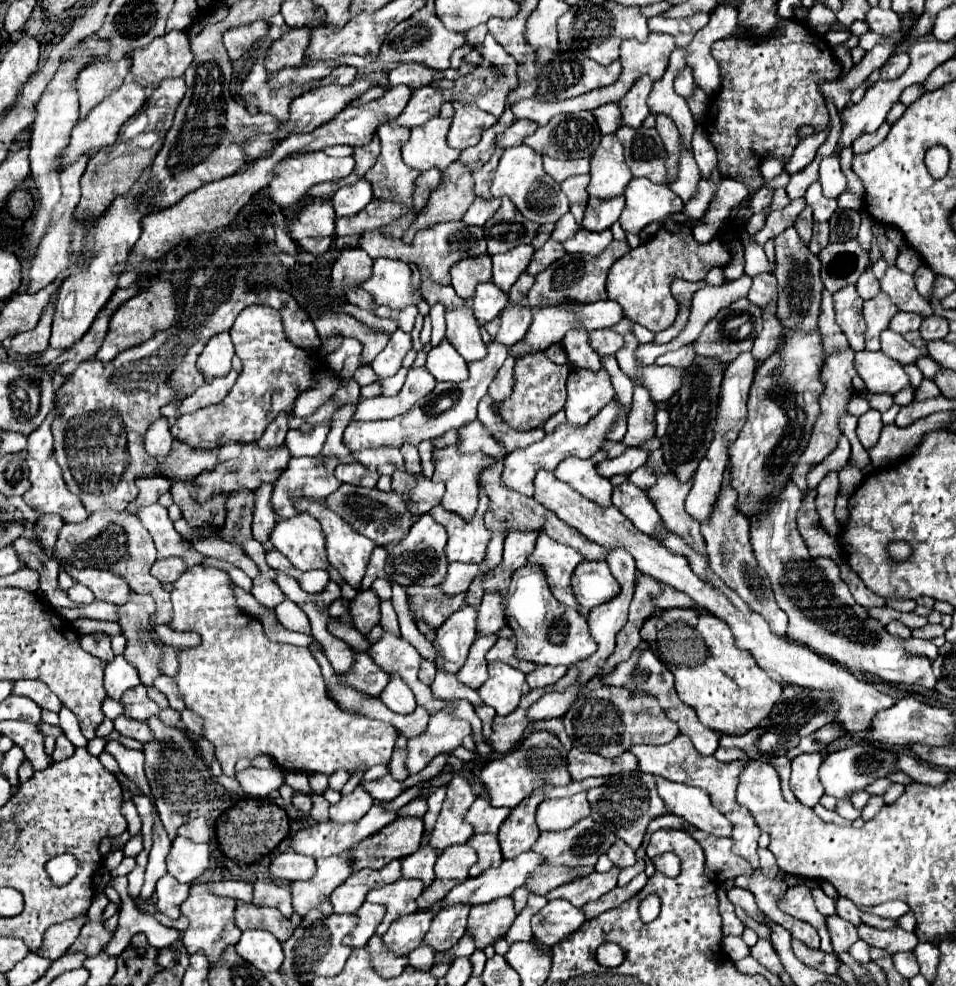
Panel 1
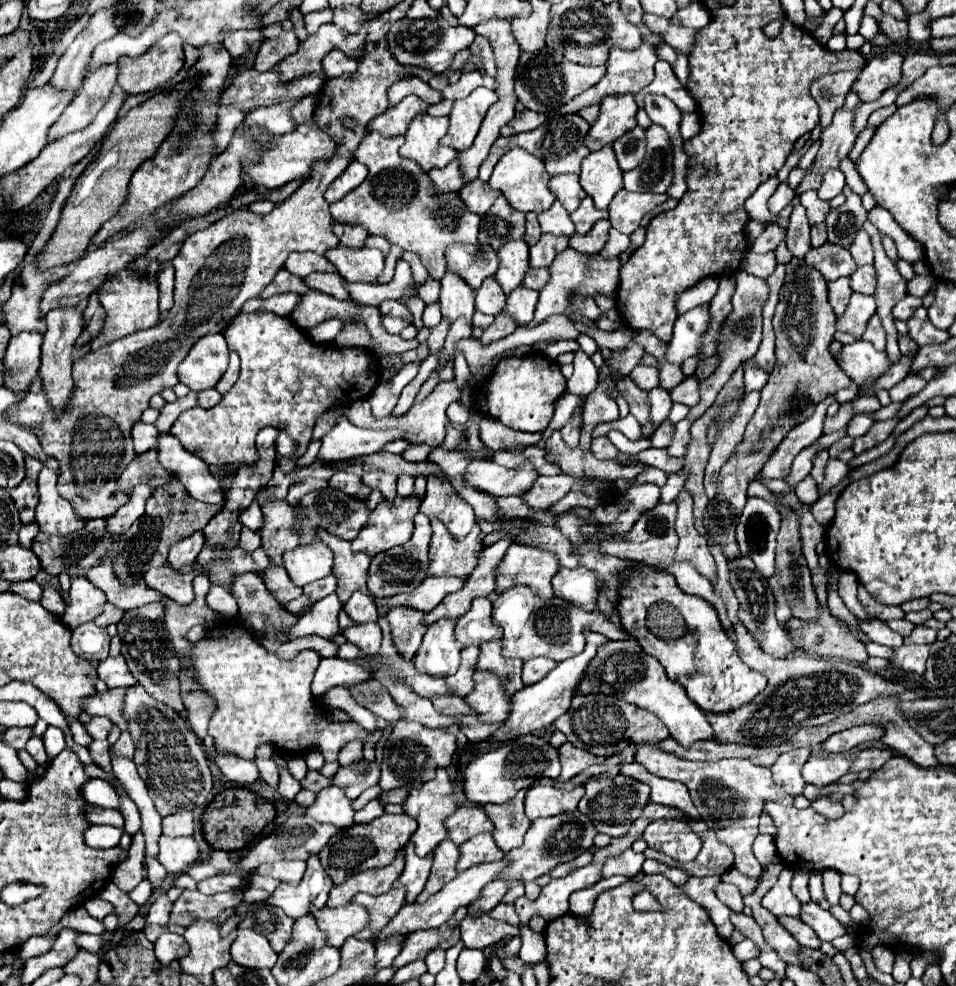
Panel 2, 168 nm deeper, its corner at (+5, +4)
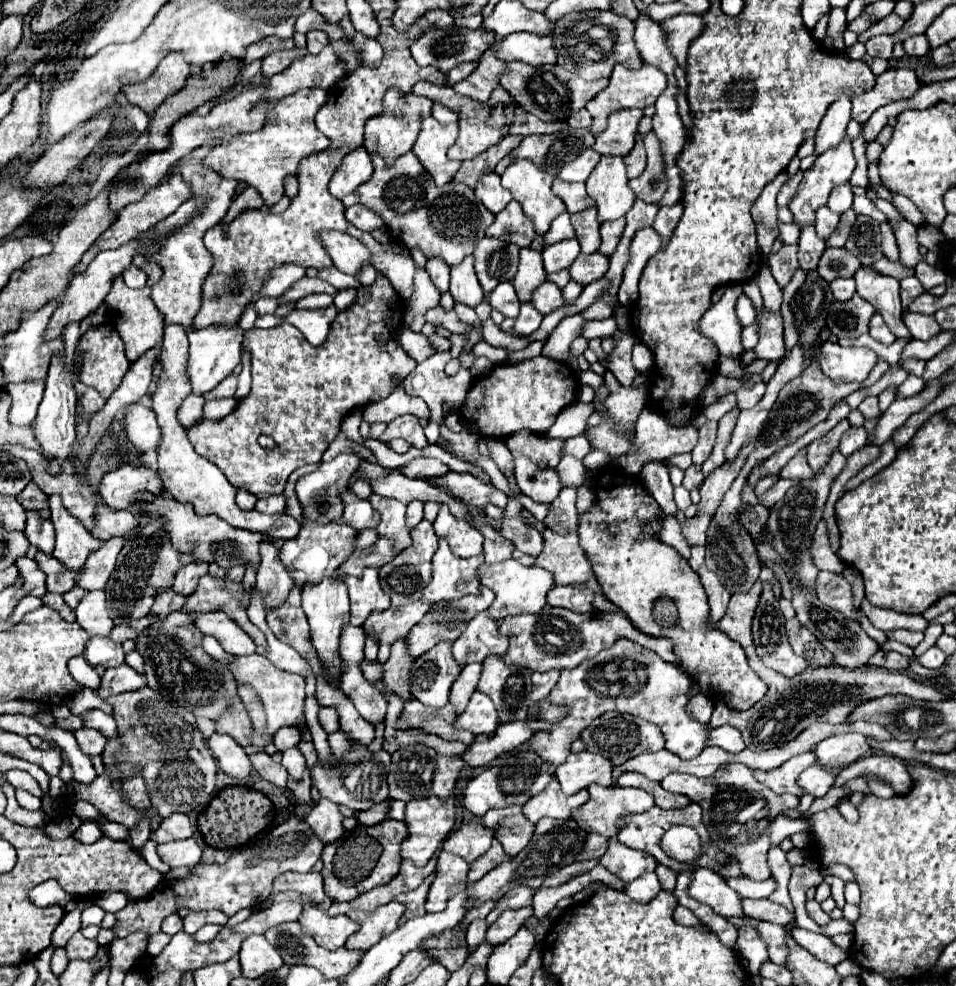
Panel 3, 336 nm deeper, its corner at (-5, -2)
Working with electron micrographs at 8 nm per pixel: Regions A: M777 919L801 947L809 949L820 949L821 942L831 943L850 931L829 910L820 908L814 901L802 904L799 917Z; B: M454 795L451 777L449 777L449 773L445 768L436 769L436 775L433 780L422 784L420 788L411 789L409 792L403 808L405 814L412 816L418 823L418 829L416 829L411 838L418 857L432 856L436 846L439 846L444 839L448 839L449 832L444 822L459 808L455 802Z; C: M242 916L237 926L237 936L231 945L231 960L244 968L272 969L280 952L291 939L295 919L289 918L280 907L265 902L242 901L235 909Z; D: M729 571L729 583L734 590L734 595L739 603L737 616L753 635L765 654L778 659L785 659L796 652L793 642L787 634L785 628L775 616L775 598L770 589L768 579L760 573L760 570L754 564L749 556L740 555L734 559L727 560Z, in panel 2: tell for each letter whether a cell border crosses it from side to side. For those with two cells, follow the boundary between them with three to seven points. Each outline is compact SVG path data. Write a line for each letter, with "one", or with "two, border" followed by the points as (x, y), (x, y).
A: two, border (799, 916), (811, 928), (821, 941)
B: one
C: two, border (237, 929), (251, 928), (261, 933), (278, 953)
D: one

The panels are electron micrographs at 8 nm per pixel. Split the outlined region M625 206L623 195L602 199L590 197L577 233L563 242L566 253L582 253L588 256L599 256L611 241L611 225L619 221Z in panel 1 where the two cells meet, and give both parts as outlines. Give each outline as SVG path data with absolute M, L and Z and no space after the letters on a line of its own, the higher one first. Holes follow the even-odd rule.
M623 195L602 200L590 197L580 227L590 232L611 229L611 225L619 221L624 206L625 197Z
M582 227L579 231L563 242L566 253L582 253L588 256L599 256L611 241L613 241L611 229L601 232L590 232Z

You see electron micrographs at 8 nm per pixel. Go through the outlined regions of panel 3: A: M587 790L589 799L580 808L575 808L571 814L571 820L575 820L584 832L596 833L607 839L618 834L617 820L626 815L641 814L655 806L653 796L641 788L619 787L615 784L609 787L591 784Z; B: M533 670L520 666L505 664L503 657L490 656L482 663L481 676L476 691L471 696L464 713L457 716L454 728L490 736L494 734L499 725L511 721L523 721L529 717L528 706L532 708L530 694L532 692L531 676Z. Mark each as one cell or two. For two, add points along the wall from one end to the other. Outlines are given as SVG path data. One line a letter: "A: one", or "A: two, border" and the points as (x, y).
A: one
B: two, border (476, 691), (481, 691), (489, 698), (497, 711), (499, 724)

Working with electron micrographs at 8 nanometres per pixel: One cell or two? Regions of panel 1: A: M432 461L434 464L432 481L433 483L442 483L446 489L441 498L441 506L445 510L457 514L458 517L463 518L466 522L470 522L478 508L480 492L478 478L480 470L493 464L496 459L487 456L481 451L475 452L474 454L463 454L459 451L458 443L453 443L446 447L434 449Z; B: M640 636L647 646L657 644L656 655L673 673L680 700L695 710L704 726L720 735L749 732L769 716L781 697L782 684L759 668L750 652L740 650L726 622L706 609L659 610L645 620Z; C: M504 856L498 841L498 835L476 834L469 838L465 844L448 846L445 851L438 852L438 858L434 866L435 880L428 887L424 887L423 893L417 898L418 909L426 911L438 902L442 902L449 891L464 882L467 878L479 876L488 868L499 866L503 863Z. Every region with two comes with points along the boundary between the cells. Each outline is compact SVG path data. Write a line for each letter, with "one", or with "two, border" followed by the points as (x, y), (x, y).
A: one
B: one
C: two, border (467, 843), (477, 856), (468, 869), (470, 876)

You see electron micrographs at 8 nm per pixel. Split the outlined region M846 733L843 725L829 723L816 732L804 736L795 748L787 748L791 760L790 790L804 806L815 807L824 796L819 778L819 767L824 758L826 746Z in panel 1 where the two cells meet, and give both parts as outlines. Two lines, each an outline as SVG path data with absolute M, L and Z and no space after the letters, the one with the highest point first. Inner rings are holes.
M829 723L816 732L804 736L799 745L795 748L787 748L786 755L789 760L796 758L802 753L823 753L826 746L834 740L841 738L846 733L843 725L839 723Z
M802 753L791 759L790 790L804 806L815 807L824 796L819 778L823 753Z

